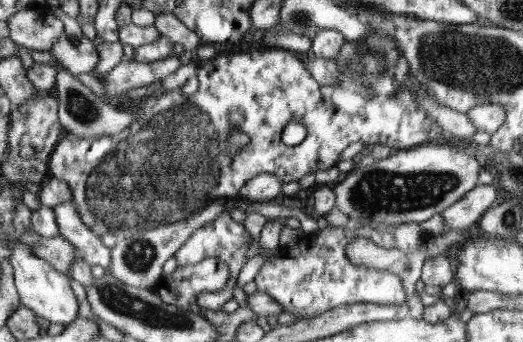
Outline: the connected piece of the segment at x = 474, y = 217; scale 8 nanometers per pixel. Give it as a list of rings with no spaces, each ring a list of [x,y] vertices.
[[[496,183],[491,185],[477,185],[461,200],[441,211],[447,224],[448,231],[475,227],[478,219],[489,208],[506,198]]]

